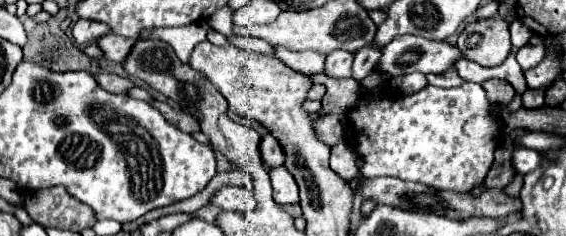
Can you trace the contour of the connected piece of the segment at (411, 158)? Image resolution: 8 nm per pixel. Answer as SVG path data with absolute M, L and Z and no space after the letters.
M465 81L461 87L455 89L427 85L413 95L389 93L389 97L385 99L369 99L367 109L357 109L357 125L353 125L353 135L359 137L361 133L365 133L365 139L355 143L357 153L365 159L361 167L363 177L399 177L403 181L419 181L435 189L467 193L473 191L475 183L483 185L483 179L491 169L499 137L499 125L489 115L489 101L485 97L485 89L479 83Z

